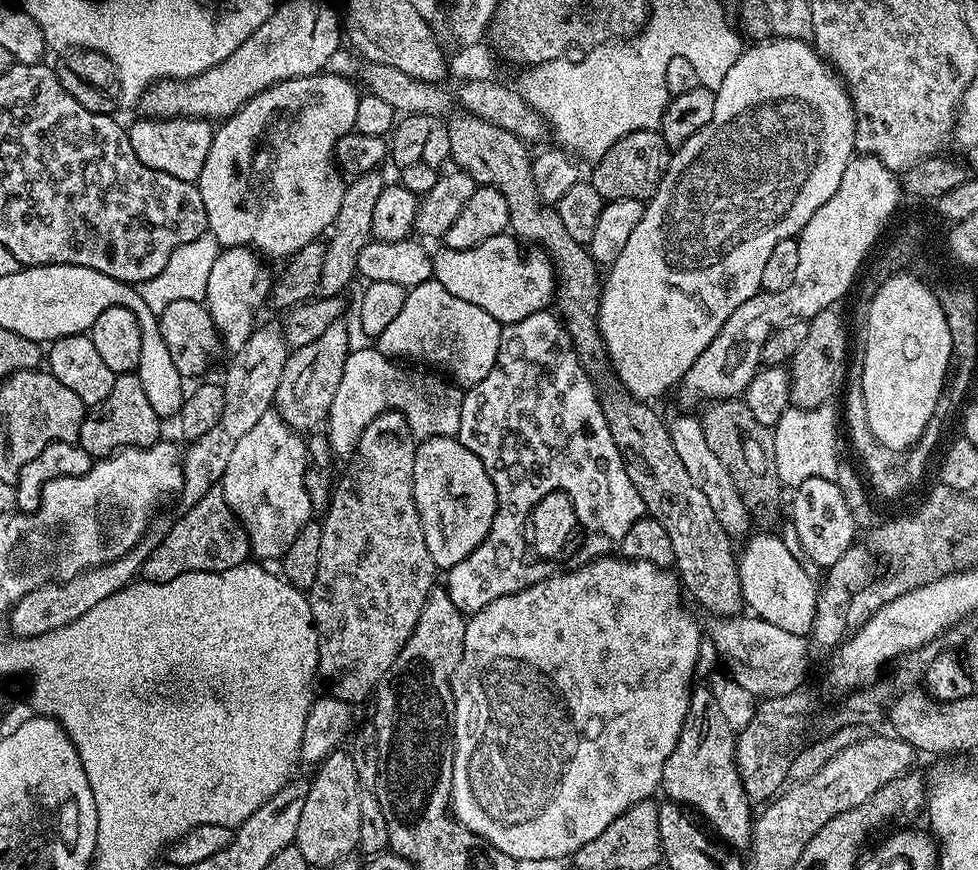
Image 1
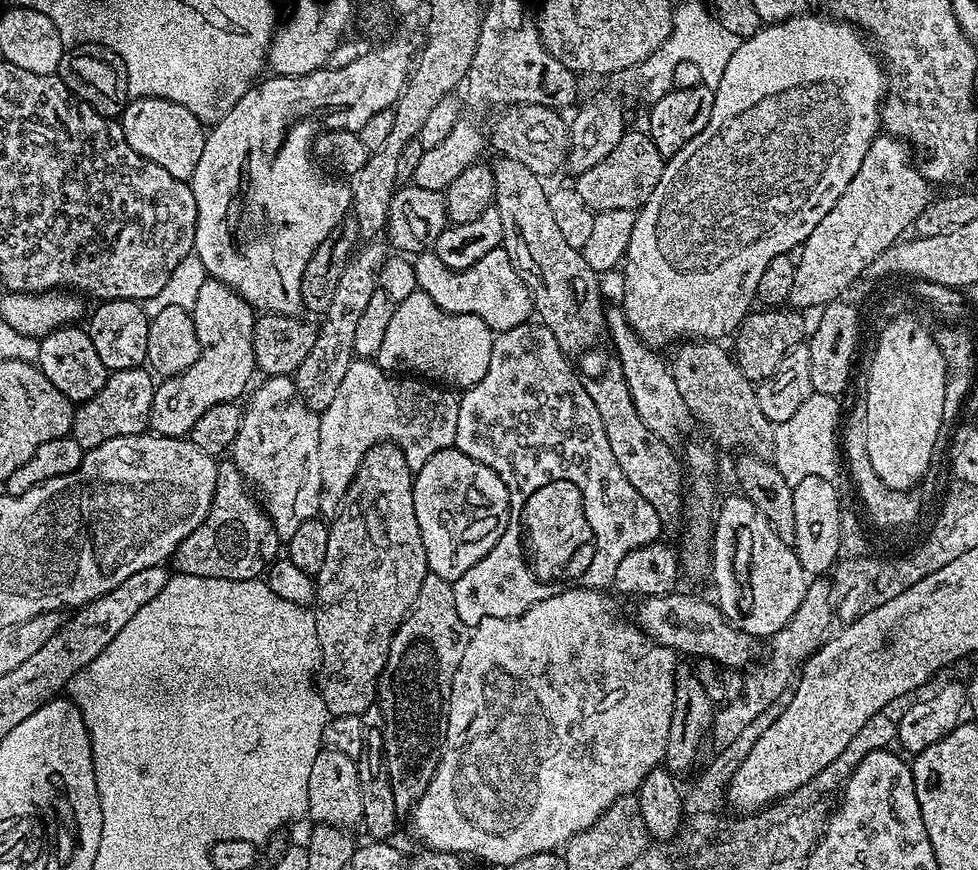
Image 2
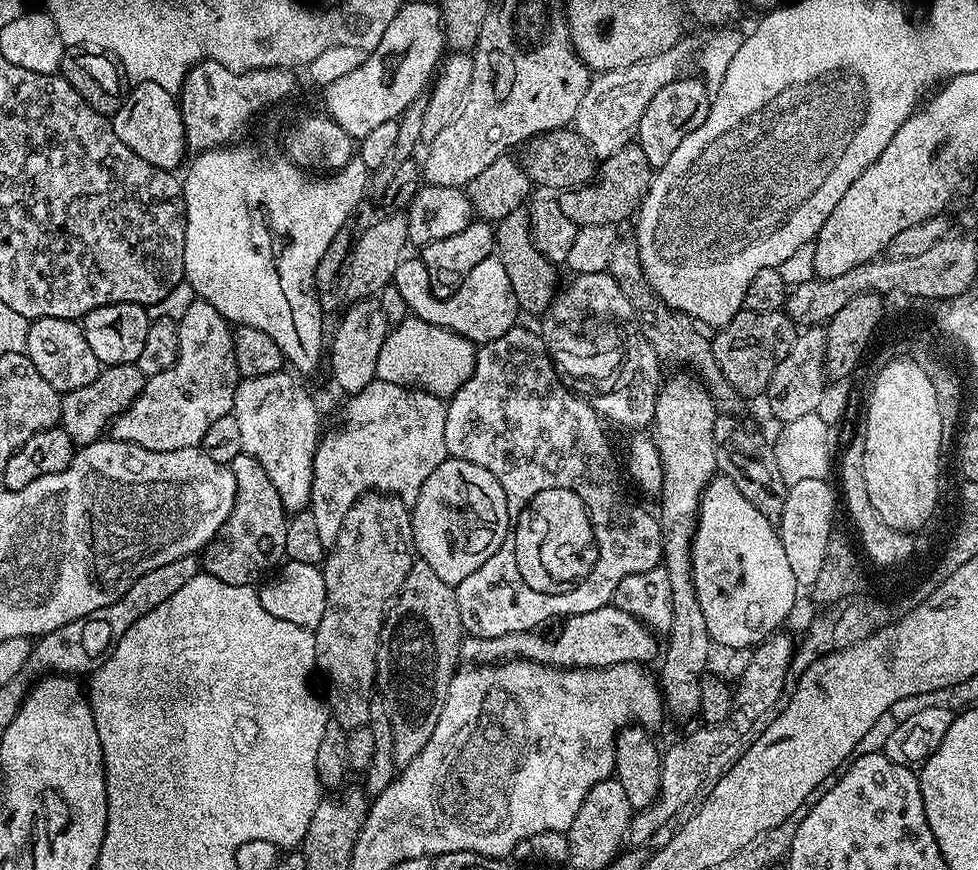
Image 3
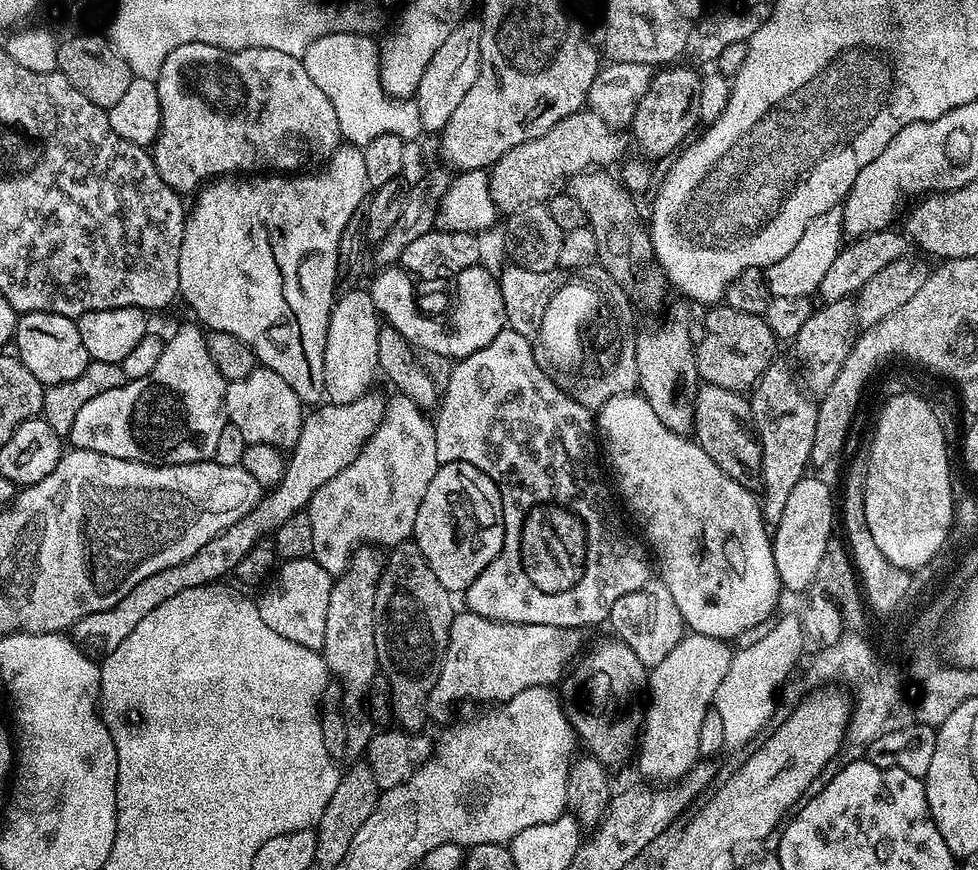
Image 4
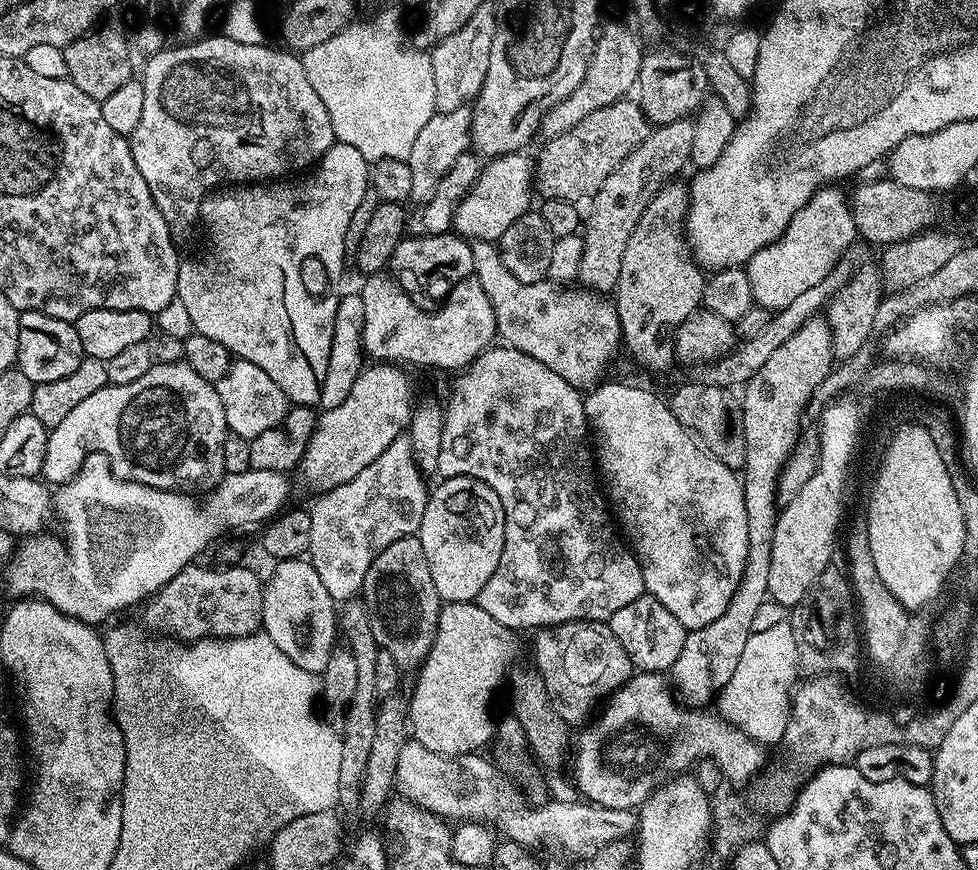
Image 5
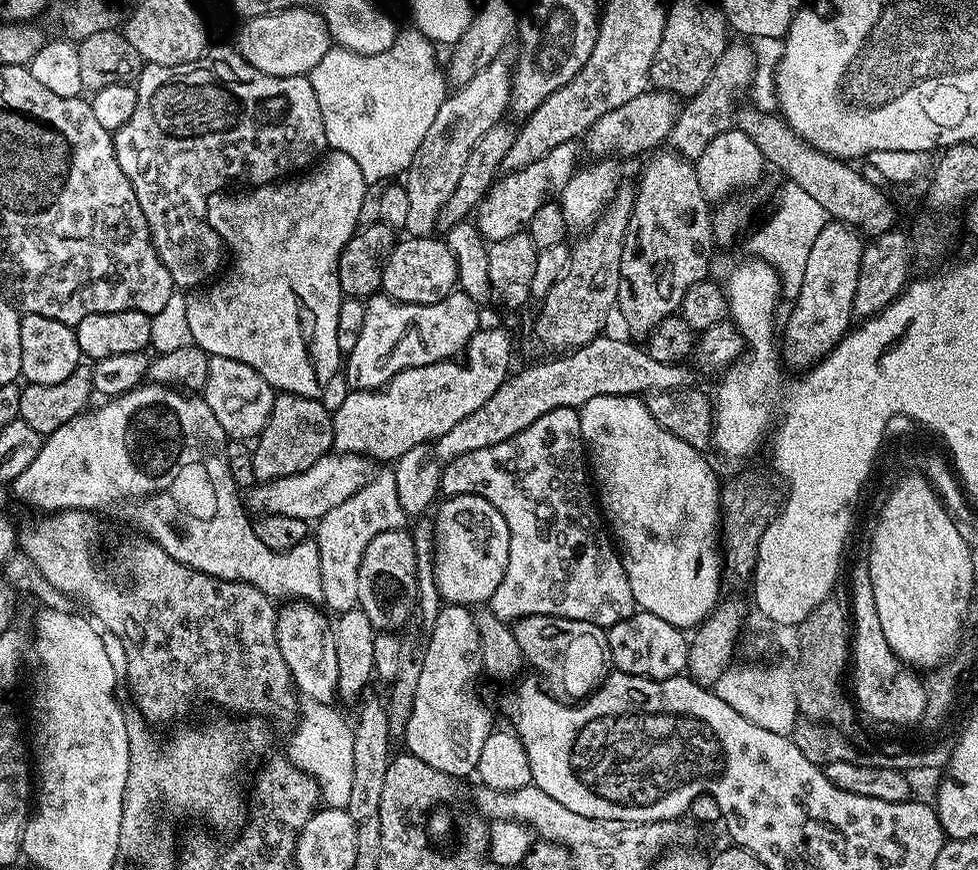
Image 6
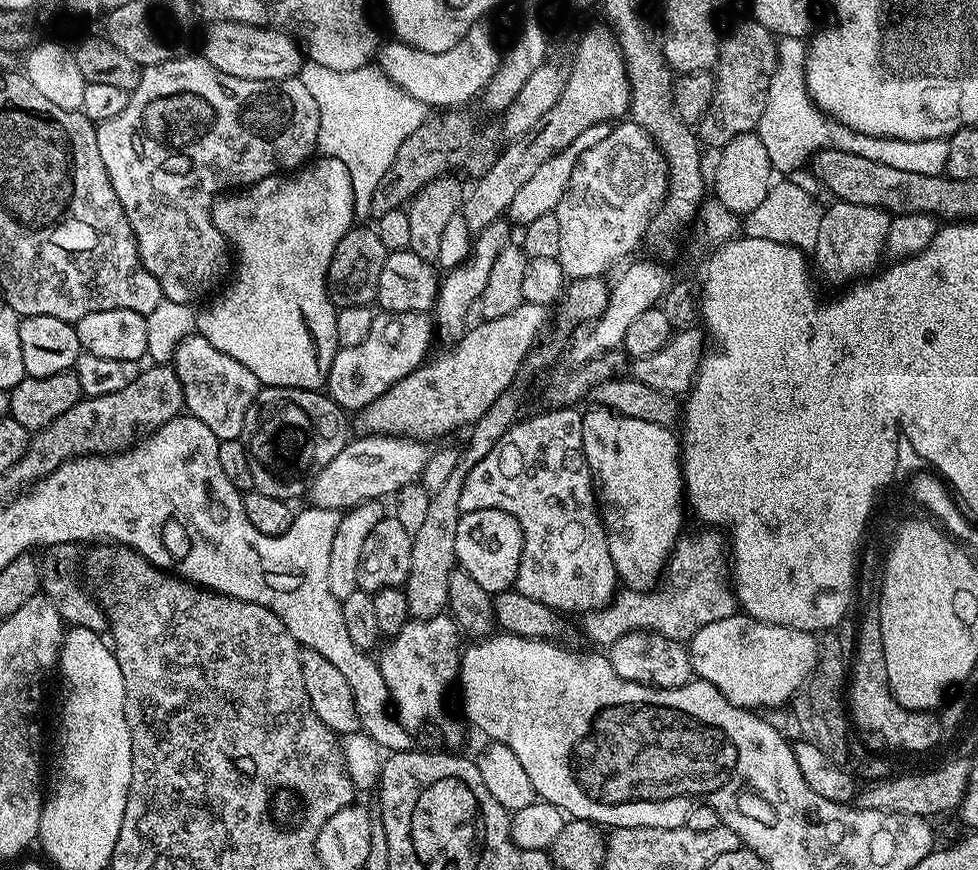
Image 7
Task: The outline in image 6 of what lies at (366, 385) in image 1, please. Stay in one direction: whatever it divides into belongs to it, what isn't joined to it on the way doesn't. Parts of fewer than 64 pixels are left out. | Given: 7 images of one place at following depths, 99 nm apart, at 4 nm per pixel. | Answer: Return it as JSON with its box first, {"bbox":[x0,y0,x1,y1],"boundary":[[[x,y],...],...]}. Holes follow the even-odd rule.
{"bbox":[314,470,406,614],"boundary":[[[380,470],[358,494],[350,494],[346,502],[334,506],[330,514],[315,521],[314,539],[318,546],[320,573],[322,574],[322,604],[329,613],[339,614],[358,605],[358,566],[370,538],[386,530],[404,528],[406,515],[398,500],[395,474]]]}

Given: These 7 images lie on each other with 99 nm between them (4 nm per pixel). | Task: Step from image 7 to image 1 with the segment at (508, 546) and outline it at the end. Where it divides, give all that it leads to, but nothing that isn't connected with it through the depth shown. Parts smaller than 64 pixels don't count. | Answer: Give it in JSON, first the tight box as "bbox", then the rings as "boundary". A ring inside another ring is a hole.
{"bbox":[413,436,496,570],"boundary":[[[431,436],[429,440],[419,441],[413,468],[413,498],[417,504],[426,534],[426,550],[434,558],[437,569],[447,570],[458,566],[486,538],[490,526],[496,517],[496,487],[478,454],[466,450],[456,436]]]}

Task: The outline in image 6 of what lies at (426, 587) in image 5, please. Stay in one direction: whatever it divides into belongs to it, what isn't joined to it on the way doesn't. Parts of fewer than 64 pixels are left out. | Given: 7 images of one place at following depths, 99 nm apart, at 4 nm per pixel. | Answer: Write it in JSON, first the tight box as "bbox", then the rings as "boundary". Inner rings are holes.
{"bbox":[358,530,416,630],"boundary":[[[386,530],[370,538],[358,566],[358,606],[377,630],[400,630],[413,619],[416,610],[415,544],[411,531]]]}

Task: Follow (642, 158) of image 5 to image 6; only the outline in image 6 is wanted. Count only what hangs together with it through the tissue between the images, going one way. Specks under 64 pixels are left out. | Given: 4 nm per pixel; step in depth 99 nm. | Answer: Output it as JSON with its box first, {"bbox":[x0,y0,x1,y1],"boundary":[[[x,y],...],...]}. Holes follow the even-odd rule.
{"bbox":[534,43,756,354],"boundary":[[[729,43],[724,53],[718,58],[706,86],[698,90],[687,101],[688,104],[679,109],[674,126],[670,130],[667,143],[687,160],[695,162],[710,142],[724,131],[733,127],[736,109],[743,96],[749,95],[756,65],[751,47],[747,43]],[[617,191],[612,202],[601,213],[596,224],[589,229],[576,244],[573,243],[569,253],[568,270],[560,276],[558,282],[550,288],[549,294],[541,299],[542,308],[534,324],[534,338],[546,354],[560,354],[571,348],[583,346],[601,333],[601,328],[616,308],[618,298],[618,282],[622,266],[622,242],[626,234],[628,219],[632,213],[634,199],[631,191]]]}

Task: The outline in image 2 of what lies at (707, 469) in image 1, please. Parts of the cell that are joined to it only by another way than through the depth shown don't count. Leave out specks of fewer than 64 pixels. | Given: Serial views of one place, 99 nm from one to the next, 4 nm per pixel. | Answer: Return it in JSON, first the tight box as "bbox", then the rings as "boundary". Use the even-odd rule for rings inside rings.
{"bbox":[605,307,694,442],"boundary":[[[607,307],[605,309],[605,316],[607,318],[610,344],[612,340],[612,344],[616,350],[616,352],[614,351],[615,357],[622,366],[623,376],[626,378],[627,388],[630,390],[631,400],[634,402],[635,409],[638,410],[639,417],[642,418],[642,422],[645,422],[647,428],[656,436],[662,437],[663,440],[669,442],[676,441],[675,439],[680,437],[681,434],[686,433],[691,427],[693,428],[694,421],[692,412],[686,406],[682,394],[678,391],[678,386],[674,383],[669,365],[665,362],[665,359],[663,362],[659,357],[660,354],[649,348],[637,332],[633,330],[621,307]]]}

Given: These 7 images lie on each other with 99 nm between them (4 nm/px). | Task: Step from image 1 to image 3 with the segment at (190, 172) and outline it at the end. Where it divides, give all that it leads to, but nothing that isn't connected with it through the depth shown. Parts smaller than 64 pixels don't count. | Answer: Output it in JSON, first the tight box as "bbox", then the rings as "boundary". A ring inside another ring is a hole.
{"bbox":[111,82,189,170],"boundary":[[[154,82],[135,85],[125,95],[122,106],[111,117],[111,121],[118,138],[122,138],[122,142],[126,142],[126,146],[130,146],[138,158],[150,162],[155,168],[176,170],[180,163],[185,163],[184,152],[189,151],[189,146],[184,129],[184,115],[180,112],[177,97],[162,90],[162,86]]]}

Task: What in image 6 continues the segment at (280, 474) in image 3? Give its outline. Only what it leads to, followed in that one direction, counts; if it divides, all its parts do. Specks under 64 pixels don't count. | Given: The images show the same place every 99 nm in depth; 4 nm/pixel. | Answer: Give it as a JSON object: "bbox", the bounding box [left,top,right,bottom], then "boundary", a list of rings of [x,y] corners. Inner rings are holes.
{"bbox":[202,356,277,442],"boundary":[[[209,356],[202,398],[206,406],[214,410],[214,418],[222,422],[224,433],[231,439],[248,442],[259,436],[260,431],[266,426],[277,393],[266,382],[266,378],[262,378],[258,370],[246,366],[246,362],[238,362],[234,358]]]}

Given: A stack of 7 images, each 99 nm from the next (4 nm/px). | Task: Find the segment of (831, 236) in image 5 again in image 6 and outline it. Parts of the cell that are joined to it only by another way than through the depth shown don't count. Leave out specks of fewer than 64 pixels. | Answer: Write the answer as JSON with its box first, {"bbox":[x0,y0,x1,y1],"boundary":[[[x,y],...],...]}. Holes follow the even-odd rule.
{"bbox":[747,182,828,300],"boundary":[[[791,182],[785,185],[778,196],[775,210],[749,238],[747,253],[771,265],[780,279],[781,295],[785,299],[788,297],[788,300],[794,300],[801,292],[807,255],[819,231],[828,223],[828,215],[800,186]]]}

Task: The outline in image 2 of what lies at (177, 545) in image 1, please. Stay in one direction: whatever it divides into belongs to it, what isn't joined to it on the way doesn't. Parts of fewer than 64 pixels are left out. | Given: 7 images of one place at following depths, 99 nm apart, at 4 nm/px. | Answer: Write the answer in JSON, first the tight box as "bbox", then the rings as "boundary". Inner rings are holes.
{"bbox":[170,458,282,580],"boundary":[[[224,458],[216,465],[214,502],[206,518],[192,534],[182,538],[176,552],[170,557],[170,564],[181,576],[255,580],[281,552],[282,541],[272,529],[272,519],[262,510],[257,497],[250,491],[242,470],[238,470],[231,458]]]}

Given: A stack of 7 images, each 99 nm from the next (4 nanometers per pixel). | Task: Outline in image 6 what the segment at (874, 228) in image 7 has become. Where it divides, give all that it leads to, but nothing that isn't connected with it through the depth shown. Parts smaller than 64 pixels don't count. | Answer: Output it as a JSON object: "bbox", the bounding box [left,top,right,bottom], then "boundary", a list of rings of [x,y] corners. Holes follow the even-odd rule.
{"bbox":[782,220,865,370],"boundary":[[[832,220],[819,231],[807,255],[801,292],[791,305],[788,325],[782,328],[782,360],[789,369],[807,370],[819,364],[853,327],[854,290],[858,290],[858,270],[865,243],[865,237],[857,229],[841,220]]]}

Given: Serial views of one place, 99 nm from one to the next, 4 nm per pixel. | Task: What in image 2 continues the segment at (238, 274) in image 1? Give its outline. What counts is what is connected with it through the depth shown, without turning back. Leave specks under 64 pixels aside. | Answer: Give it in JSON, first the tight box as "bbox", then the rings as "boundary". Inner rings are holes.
{"bbox":[148,278,258,437],"boundary":[[[208,278],[199,287],[197,301],[190,311],[194,330],[198,334],[200,353],[190,370],[157,383],[148,419],[148,428],[157,436],[187,437],[194,422],[198,422],[210,406],[239,401],[239,396],[243,397],[253,383],[252,372],[257,371],[254,326],[258,313],[252,305],[247,304],[235,290],[227,288],[221,280]]]}

